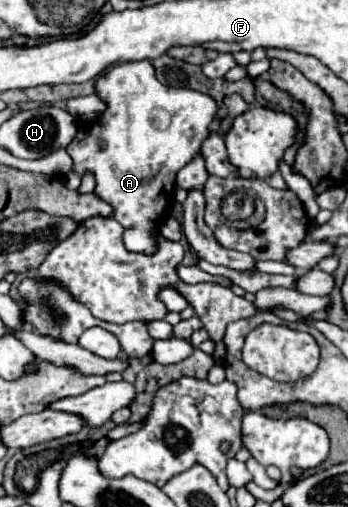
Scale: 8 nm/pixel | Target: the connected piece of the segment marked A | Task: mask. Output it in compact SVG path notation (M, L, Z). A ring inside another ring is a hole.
M130 61L118 63L108 73L100 75L94 83L96 95L106 103L106 109L84 129L78 129L78 135L66 147L74 165L72 171L78 175L92 173L96 181L94 195L106 201L112 207L110 217L126 227L126 249L130 253L156 253L156 237L158 227L164 219L170 217L170 207L174 203L174 179L176 173L192 161L196 149L200 149L200 141L208 137L210 123L216 115L216 101L212 97L204 97L204 93L192 93L192 89L170 89L156 79L156 69L152 61ZM156 109L162 109L168 115L154 115Z

